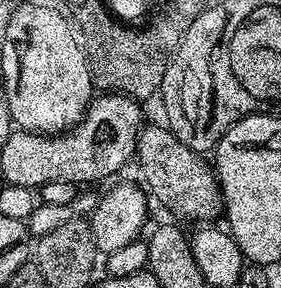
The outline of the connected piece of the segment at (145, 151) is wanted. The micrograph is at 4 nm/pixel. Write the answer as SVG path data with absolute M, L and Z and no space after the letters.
M145 124L138 133L135 149L136 162L140 167L143 179L146 181L149 194L170 212L182 219L200 223L210 221L223 214L222 189L219 186L218 176L213 166L194 149L180 141L169 126Z

